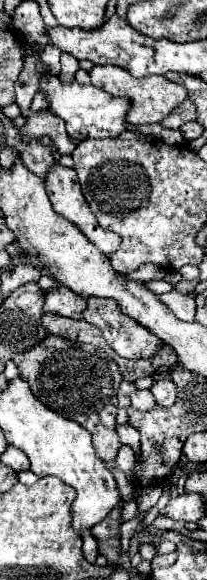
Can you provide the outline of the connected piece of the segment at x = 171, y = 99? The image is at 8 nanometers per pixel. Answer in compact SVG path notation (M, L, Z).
M98 65L88 71L90 83L100 87L102 91L110 95L122 95L130 99L130 109L126 113L126 121L134 125L146 125L146 123L160 123L178 103L182 103L188 97L188 91L184 85L178 85L174 81L168 81L164 75L150 75L150 77L130 77L126 69L116 69L116 65Z

